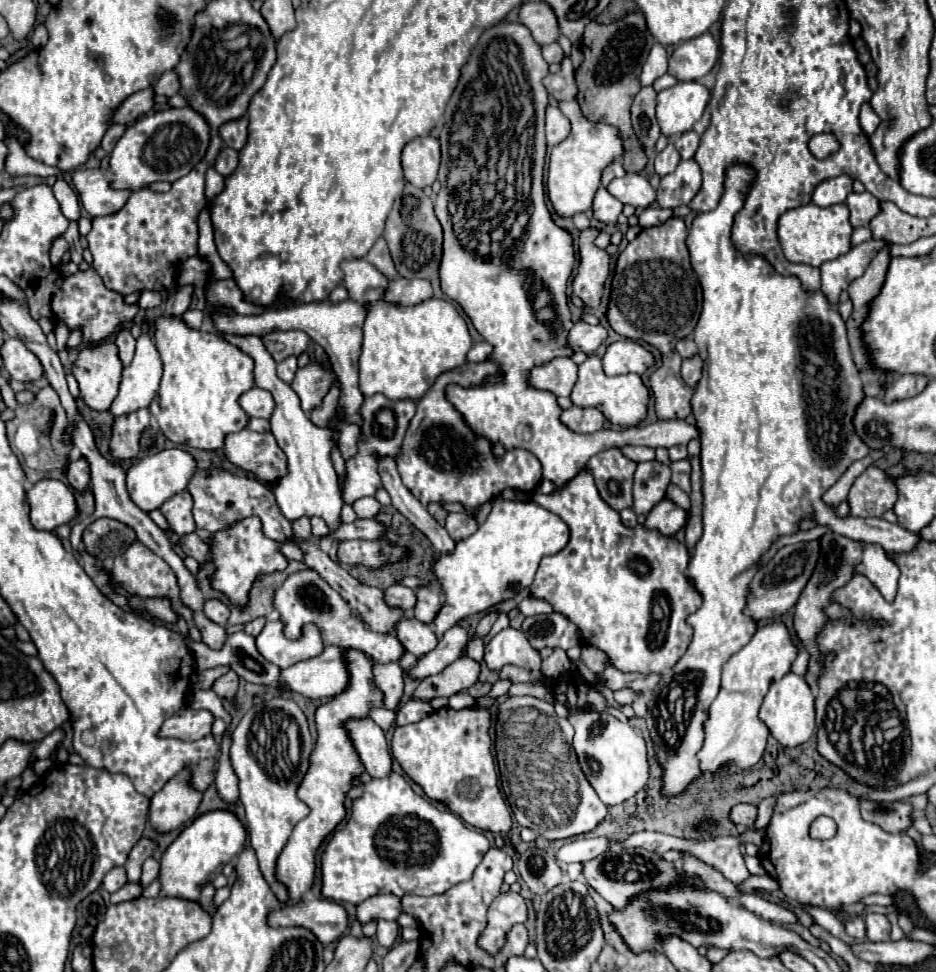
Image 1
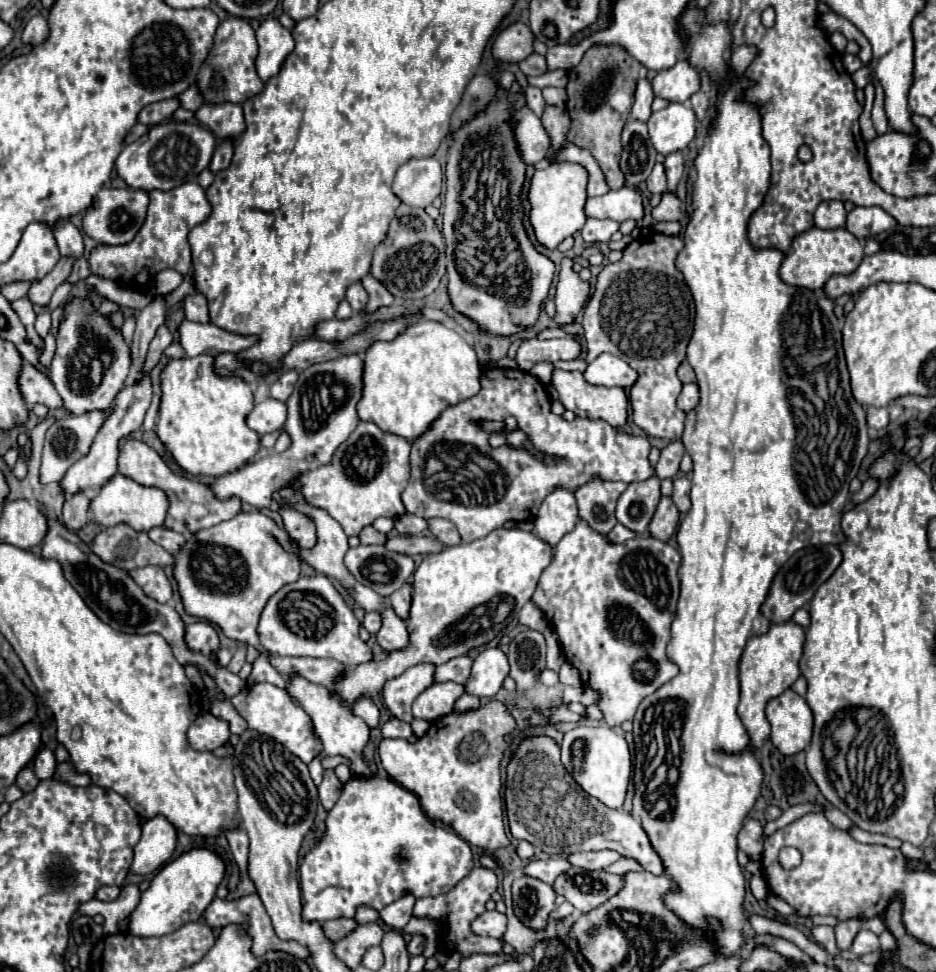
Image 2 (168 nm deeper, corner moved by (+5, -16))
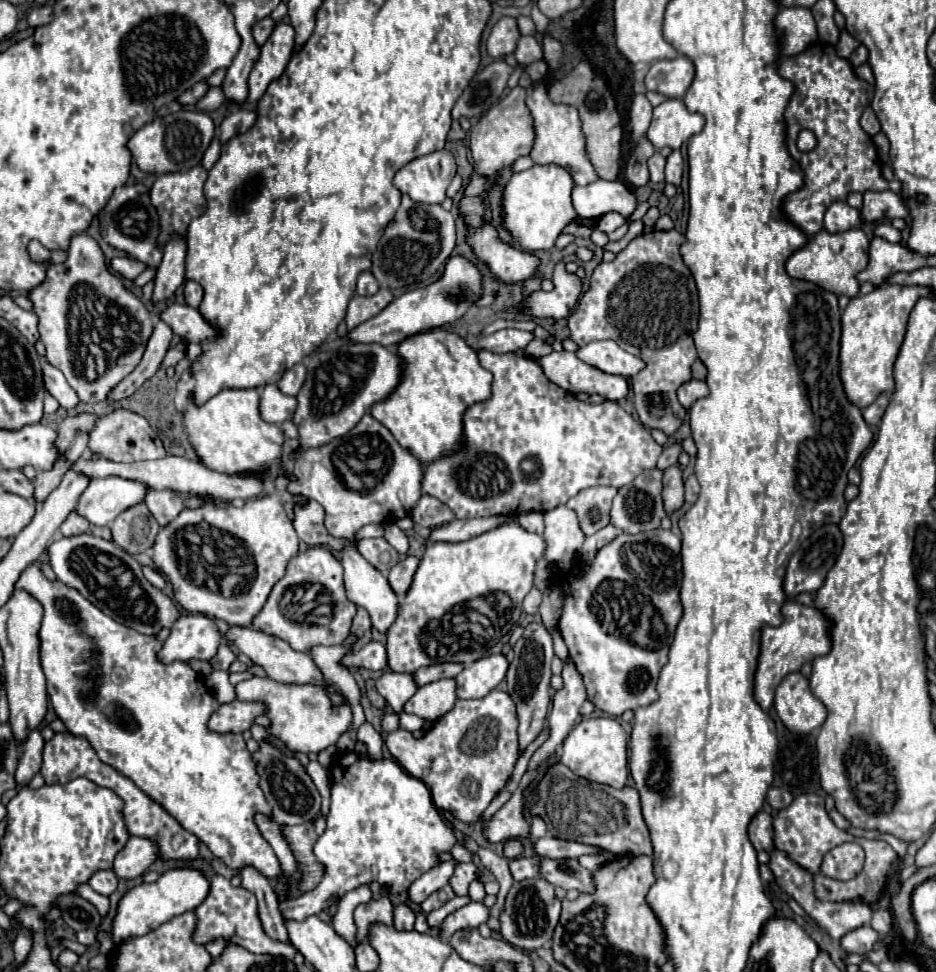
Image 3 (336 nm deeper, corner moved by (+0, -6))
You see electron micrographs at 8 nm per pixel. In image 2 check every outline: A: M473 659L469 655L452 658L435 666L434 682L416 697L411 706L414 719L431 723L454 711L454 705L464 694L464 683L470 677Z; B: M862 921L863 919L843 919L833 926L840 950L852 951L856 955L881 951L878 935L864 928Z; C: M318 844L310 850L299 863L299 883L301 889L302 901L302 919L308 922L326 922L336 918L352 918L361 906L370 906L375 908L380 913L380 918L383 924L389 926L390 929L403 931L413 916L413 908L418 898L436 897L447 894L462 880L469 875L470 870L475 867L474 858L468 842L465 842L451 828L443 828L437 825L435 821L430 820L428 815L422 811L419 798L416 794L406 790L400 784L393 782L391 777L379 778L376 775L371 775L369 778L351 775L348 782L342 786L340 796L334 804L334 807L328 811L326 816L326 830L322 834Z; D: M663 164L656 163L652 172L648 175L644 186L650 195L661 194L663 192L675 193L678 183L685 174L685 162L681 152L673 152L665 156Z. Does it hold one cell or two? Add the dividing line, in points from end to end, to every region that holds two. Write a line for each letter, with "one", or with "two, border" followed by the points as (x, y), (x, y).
A: two, border (435, 683), (456, 681), (462, 685)
B: two, border (862, 926), (855, 934), (849, 947), (850, 950)
C: two, border (416, 899), (409, 891), (406, 891), (398, 899), (387, 904), (379, 911)
D: two, border (663, 164), (665, 178), (667, 191)

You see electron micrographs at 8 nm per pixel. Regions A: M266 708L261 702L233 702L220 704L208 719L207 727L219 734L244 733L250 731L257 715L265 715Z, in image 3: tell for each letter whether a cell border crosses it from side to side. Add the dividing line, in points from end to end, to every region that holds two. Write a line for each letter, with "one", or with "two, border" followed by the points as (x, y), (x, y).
A: one

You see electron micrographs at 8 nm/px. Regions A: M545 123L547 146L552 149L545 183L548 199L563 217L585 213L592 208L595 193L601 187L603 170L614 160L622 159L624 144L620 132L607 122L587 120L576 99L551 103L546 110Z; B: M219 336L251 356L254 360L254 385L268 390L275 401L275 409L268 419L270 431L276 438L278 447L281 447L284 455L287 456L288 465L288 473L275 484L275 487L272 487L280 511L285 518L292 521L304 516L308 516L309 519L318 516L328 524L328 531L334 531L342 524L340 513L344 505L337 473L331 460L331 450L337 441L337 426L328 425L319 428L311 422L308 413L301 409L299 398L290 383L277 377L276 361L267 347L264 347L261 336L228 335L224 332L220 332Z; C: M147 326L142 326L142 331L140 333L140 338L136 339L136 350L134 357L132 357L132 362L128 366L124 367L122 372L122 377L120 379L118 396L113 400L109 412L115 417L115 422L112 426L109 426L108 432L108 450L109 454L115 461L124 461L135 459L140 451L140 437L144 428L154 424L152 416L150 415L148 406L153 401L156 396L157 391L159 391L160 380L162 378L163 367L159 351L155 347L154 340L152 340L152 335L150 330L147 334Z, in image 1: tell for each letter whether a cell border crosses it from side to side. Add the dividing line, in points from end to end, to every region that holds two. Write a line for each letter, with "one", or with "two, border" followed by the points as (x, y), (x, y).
A: two, border (557, 103), (558, 108), (570, 123), (570, 131), (559, 143), (551, 148)
B: one
C: two, border (147, 409), (136, 409), (130, 413), (122, 413), (115, 417)

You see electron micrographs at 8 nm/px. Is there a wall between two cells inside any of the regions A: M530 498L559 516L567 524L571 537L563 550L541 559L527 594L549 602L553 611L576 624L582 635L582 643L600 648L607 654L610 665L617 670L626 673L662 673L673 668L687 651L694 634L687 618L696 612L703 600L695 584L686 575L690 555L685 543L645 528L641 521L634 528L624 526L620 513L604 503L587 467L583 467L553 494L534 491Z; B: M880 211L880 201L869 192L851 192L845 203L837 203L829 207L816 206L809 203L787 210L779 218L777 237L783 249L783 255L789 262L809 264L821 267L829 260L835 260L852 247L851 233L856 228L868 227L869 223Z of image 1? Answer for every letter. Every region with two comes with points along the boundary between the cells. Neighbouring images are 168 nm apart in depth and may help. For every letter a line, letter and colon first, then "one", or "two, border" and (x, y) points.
A: one
B: two, border (845, 203), (849, 212), (849, 222), (853, 229)

